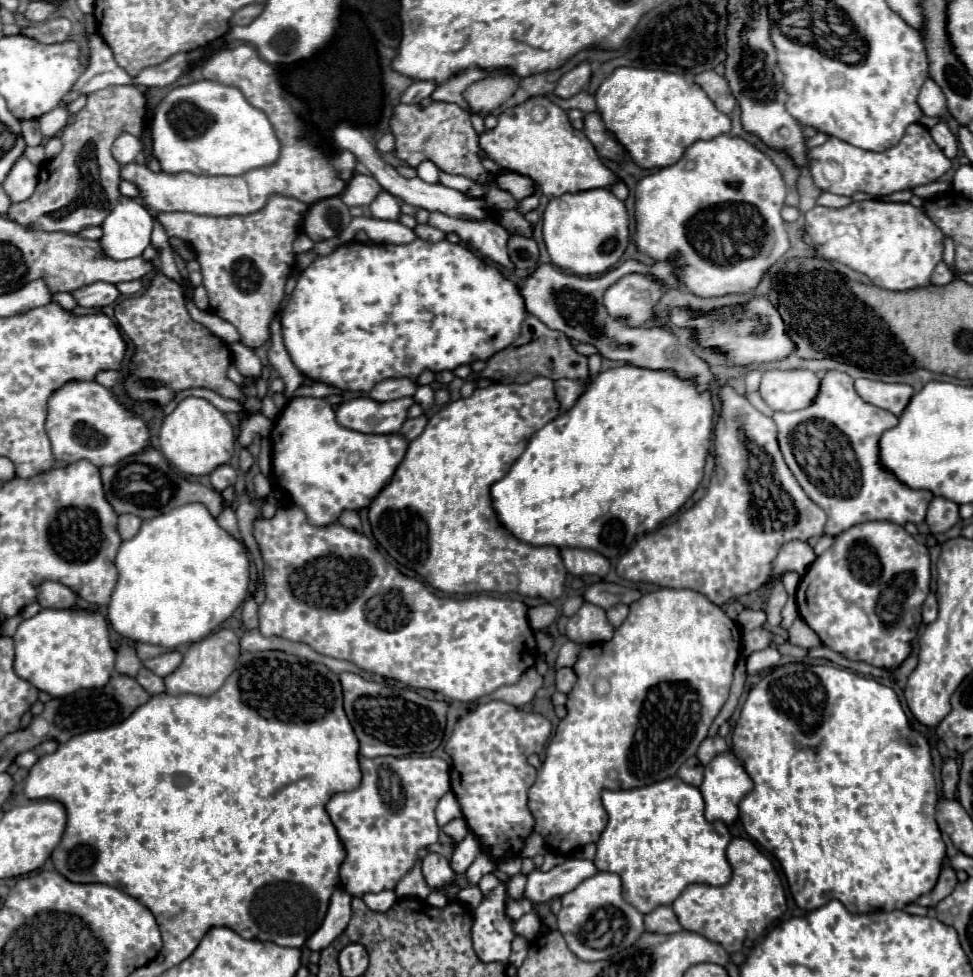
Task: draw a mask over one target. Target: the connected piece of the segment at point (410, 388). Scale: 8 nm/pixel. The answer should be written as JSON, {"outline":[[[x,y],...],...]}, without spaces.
{"outline":[[[395,378],[395,380],[383,380],[377,386],[373,386],[369,396],[373,400],[385,402],[385,400],[395,400],[395,398],[403,398],[403,396],[413,396],[417,388],[419,388],[417,380]]]}

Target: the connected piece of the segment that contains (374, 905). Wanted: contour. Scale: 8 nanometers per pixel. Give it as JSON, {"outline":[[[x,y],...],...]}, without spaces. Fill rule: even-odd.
{"outline":[[[383,890],[383,892],[377,892],[377,894],[369,892],[367,896],[363,896],[363,902],[375,912],[387,912],[395,904],[395,900],[397,900],[397,896],[395,896],[393,890]]]}

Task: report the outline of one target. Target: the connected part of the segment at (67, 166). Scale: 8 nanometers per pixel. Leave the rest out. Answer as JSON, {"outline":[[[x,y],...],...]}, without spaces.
{"outline":[[[107,86],[89,94],[85,108],[77,118],[61,132],[63,154],[45,162],[39,172],[39,184],[31,198],[13,204],[7,218],[33,230],[61,230],[77,234],[89,226],[101,226],[107,212],[115,208],[121,198],[119,192],[119,164],[111,156],[111,146],[123,132],[141,136],[145,120],[145,94],[141,88]]]}

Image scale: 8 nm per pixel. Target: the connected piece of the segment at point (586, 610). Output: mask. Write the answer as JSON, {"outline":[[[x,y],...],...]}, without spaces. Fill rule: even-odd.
{"outline":[[[585,602],[575,616],[567,622],[567,638],[579,644],[607,642],[613,636],[613,624],[607,620],[607,612],[595,604]]]}

